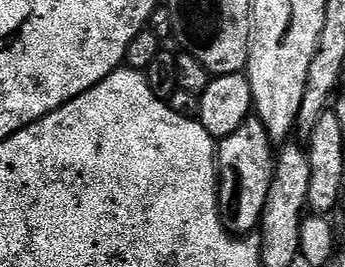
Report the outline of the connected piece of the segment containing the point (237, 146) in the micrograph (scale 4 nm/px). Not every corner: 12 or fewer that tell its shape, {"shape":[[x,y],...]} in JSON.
{"shape":[[245,120],[217,141],[224,223],[262,222],[276,148],[264,122]]}

